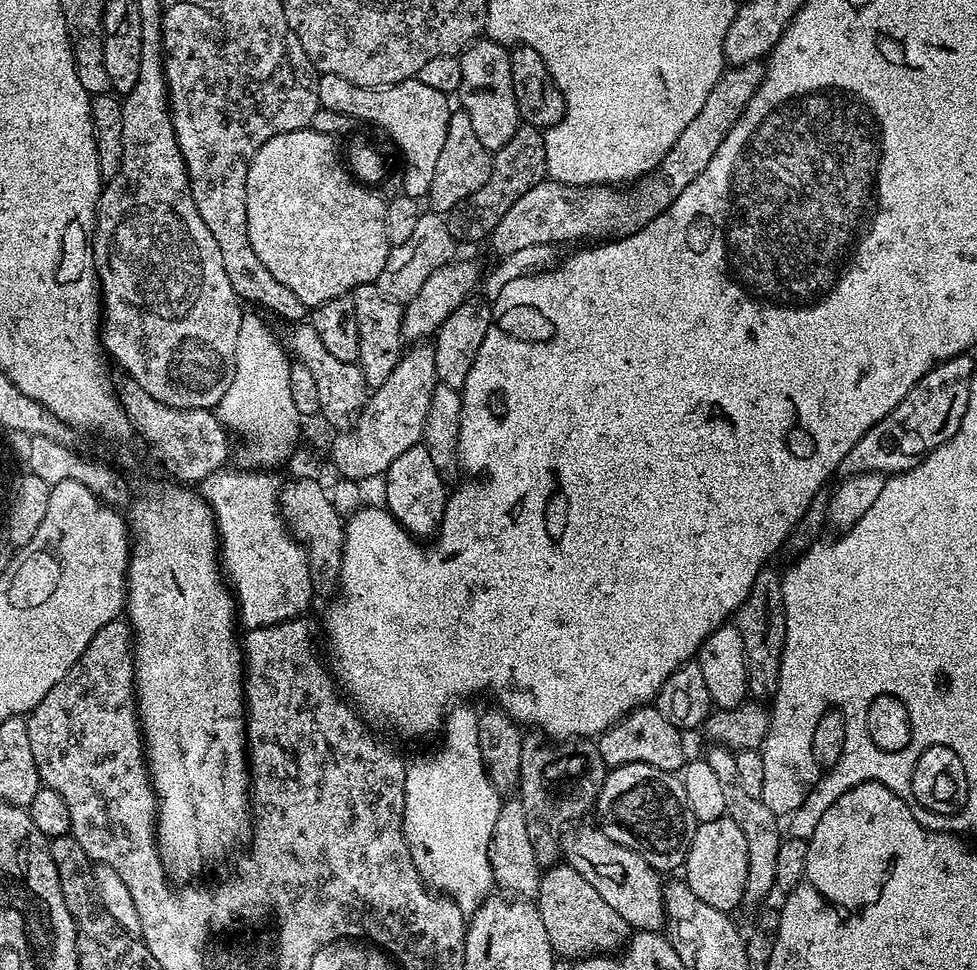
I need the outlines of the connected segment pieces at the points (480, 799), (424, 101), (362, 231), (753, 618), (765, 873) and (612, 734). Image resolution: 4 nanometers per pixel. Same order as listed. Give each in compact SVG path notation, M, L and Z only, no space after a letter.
M453 707L442 725L445 732L440 752L425 760L411 761L404 787L404 837L410 850L410 858L424 879L425 885L437 894L449 896L466 914L487 900L494 888L490 866L490 838L494 834L494 822L498 822L498 810L502 803L501 793L488 777L482 750L478 744L477 709Z
M323 74L316 85L320 107L338 110L338 114L346 114L354 122L365 120L381 128L396 143L397 150L404 155L403 195L415 200L427 197L430 182L434 182L438 158L442 155L442 145L446 143L446 126L453 113L453 109L448 108L449 97L445 92L433 90L415 78L388 84L384 88L367 88L346 82L346 78L338 78L338 74Z
M309 127L302 128L299 132L278 134L274 138L270 138L270 142L266 142L266 146L262 146L262 150L258 150L254 154L254 158L248 164L248 173L246 174L246 218L242 224L243 227L248 227L248 244L252 247L251 255L266 270L270 270L270 274L274 274L274 278L278 278L278 282L282 282L282 286L286 286L286 290L295 294L308 310L318 307L319 304L330 302L339 296L347 296L363 284L377 283L382 274L382 266L386 266L386 258L390 251L390 245L386 238L385 197L375 196L372 193L375 191L360 183L345 167L342 160L342 165L340 165L340 160L336 157L336 148L332 144L335 144L333 137L318 134Z
M766 566L754 578L750 594L734 613L738 634L742 634L744 657L748 663L748 690L757 701L764 702L775 697L776 684L780 680L780 663L786 638L786 618L782 602L782 576L772 566Z
M719 746L709 747L706 754L706 761L710 768L714 770L715 777L718 778L719 785L722 786L723 797L725 798L725 813L742 829L742 834L746 837L746 890L744 891L744 904L763 905L768 895L773 895L776 883L774 882L774 865L778 863L778 846L782 839L780 833L781 821L762 801L742 790L742 782L738 782L738 762L736 753L731 748Z
M656 706L635 708L616 724L601 732L595 741L598 754L602 754L605 769L621 768L627 764L654 766L663 772L679 773L685 767L684 740L681 729L675 728L666 712Z

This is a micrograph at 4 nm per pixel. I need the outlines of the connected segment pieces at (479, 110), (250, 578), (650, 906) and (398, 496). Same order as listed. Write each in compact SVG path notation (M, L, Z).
M481 38L468 45L459 57L462 66L459 107L470 114L474 134L478 134L482 146L486 146L494 154L499 148L506 146L510 138L514 138L516 129L522 123L518 102L514 102L514 78L510 78L509 49L497 40Z
M221 470L210 473L199 485L199 495L212 508L218 533L218 556L222 561L222 571L236 597L238 620L245 629L265 628L271 624L281 624L295 620L314 600L312 575L308 569L308 554L298 543L297 537L288 530L280 515L280 489L275 475L264 470L243 470L228 472Z
M584 824L581 828L570 828L572 827L569 827L560 838L563 863L578 870L578 874L582 874L582 878L586 878L586 882L590 882L590 886L594 886L594 890L598 890L601 898L626 921L629 929L641 932L660 932L666 924L664 919L664 884L661 873L651 868L646 862L646 858L642 858L634 850L614 842L614 838L606 835L603 828L599 826L591 828L590 825Z
M424 443L410 446L410 450L398 454L398 458L394 458L394 462L390 462L390 466L385 470L382 483L384 483L385 500L383 503L393 518L417 538L435 537L442 522L449 493L446 488L444 492L445 477L441 476L440 471L434 466L430 450L426 450Z

